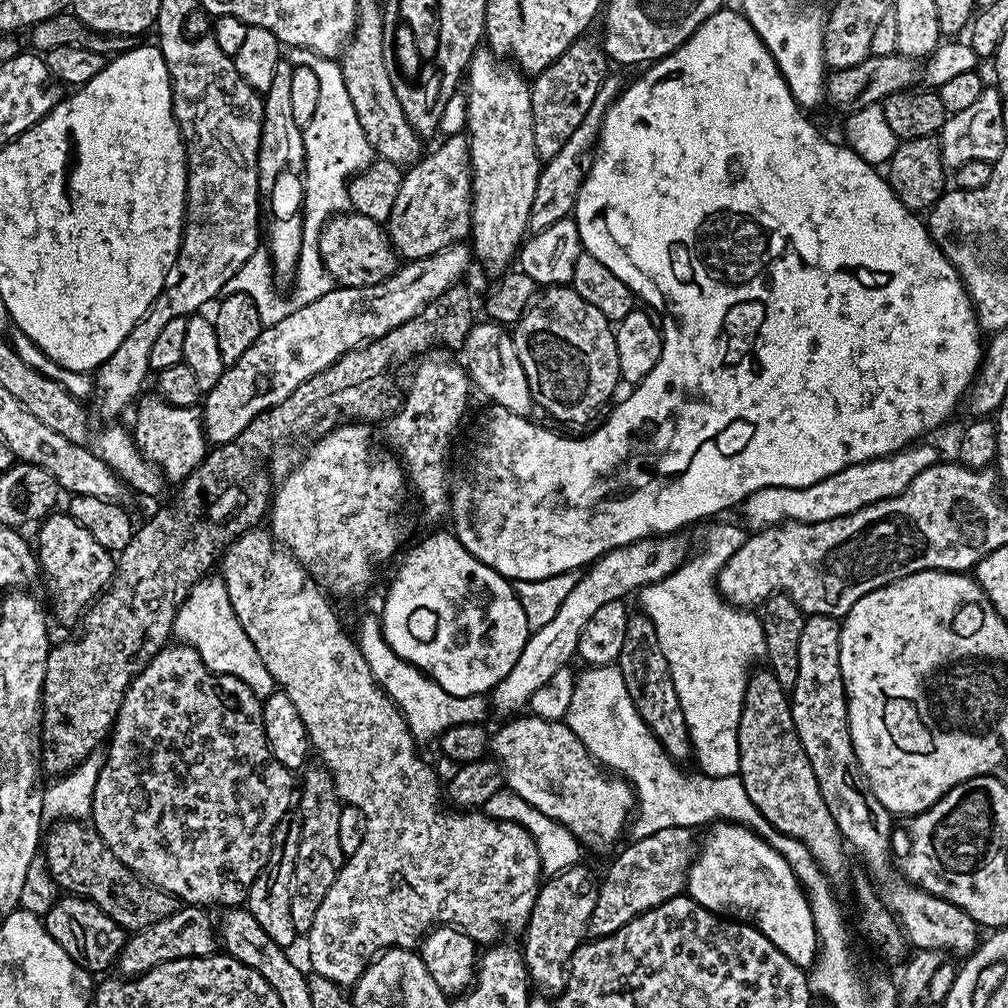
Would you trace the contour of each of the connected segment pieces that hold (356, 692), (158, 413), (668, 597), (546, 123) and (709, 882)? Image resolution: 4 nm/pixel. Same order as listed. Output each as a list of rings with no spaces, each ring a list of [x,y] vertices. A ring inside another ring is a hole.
[[[256,528],[253,532],[241,531],[226,548],[218,560],[218,572],[222,577],[230,604],[234,606],[234,614],[238,622],[242,622],[242,630],[246,630],[246,638],[258,650],[258,658],[270,670],[270,677],[273,679],[275,687],[281,692],[285,692],[294,702],[294,707],[298,710],[302,722],[306,726],[308,742],[313,753],[320,755],[319,763],[327,768],[332,781],[336,787],[336,792],[341,801],[349,808],[357,808],[364,822],[364,837],[354,850],[354,854],[345,859],[340,868],[338,878],[334,878],[334,886],[326,890],[326,898],[322,906],[318,906],[318,914],[314,917],[314,926],[306,934],[308,940],[308,960],[312,963],[311,971],[322,978],[330,978],[330,982],[341,986],[355,985],[356,979],[368,967],[370,961],[377,954],[389,948],[406,948],[409,950],[417,947],[418,941],[433,926],[458,926],[460,931],[465,932],[471,940],[475,940],[477,945],[488,946],[501,939],[500,931],[508,928],[511,924],[517,924],[520,930],[527,929],[528,922],[532,918],[536,895],[540,893],[542,883],[542,869],[538,858],[538,846],[534,838],[530,838],[528,831],[522,826],[518,826],[509,820],[494,820],[491,816],[485,816],[480,810],[453,810],[446,806],[442,799],[442,780],[436,777],[436,772],[420,757],[418,741],[408,728],[407,718],[400,712],[400,707],[391,699],[389,693],[381,687],[375,674],[366,662],[362,654],[359,643],[355,639],[348,637],[340,620],[336,617],[336,612],[332,609],[332,604],[327,600],[325,589],[310,575],[307,568],[288,551],[284,545],[277,542],[271,531]]]
[[[145,395],[135,405],[135,408],[137,407],[136,428],[134,427],[136,445],[139,446],[141,454],[155,468],[160,469],[160,475],[165,481],[182,482],[204,461],[210,451],[209,441],[204,434],[201,413],[195,407],[179,408],[169,404],[159,395],[151,395],[148,397]]]
[[[716,524],[708,532],[704,540],[704,552],[697,556],[689,555],[666,578],[639,589],[640,604],[643,615],[654,622],[654,630],[658,630],[658,646],[662,646],[662,654],[666,654],[666,662],[670,666],[670,674],[674,678],[674,690],[678,690],[678,702],[688,727],[688,737],[692,743],[692,756],[695,766],[705,776],[734,775],[740,771],[740,751],[738,750],[738,718],[742,714],[742,702],[746,694],[746,686],[752,660],[767,653],[764,641],[761,617],[744,606],[729,604],[720,595],[716,586],[716,576],[722,566],[742,546],[746,539],[736,524]]]
[[[585,34],[575,40],[565,52],[554,58],[554,62],[550,62],[550,66],[546,66],[546,70],[535,73],[531,81],[534,150],[541,162],[554,158],[554,154],[566,146],[570,134],[582,126],[582,118],[586,118],[586,110],[590,110],[594,94],[598,94],[609,71],[610,64],[604,55],[601,41],[591,40],[590,37]]]
[[[716,822],[707,831],[709,832],[699,841],[698,851],[688,867],[686,895],[706,910],[741,922],[751,921],[757,930],[770,938],[770,942],[774,942],[774,946],[778,946],[778,950],[782,950],[782,954],[786,954],[786,958],[790,958],[790,962],[805,970],[811,969],[818,960],[818,937],[814,918],[800,888],[800,880],[794,870],[786,866],[786,858],[782,858],[778,850],[771,848],[763,837],[741,824]]]

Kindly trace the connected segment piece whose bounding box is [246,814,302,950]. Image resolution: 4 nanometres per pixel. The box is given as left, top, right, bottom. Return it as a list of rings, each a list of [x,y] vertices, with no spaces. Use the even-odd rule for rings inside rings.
[[[299,815],[283,816],[272,835],[272,849],[268,855],[266,866],[254,878],[248,891],[246,907],[254,918],[258,918],[258,926],[270,934],[274,942],[282,949],[291,949],[291,944],[298,940],[294,930],[294,921],[290,919],[290,894],[292,893],[292,879],[294,878],[294,862],[298,862],[298,842],[302,838],[302,820]]]

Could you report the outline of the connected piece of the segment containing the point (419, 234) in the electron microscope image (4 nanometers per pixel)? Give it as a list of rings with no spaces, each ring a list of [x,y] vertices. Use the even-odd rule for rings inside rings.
[[[445,135],[432,153],[421,155],[415,164],[404,172],[404,181],[394,200],[394,210],[386,222],[388,238],[393,248],[405,261],[421,260],[446,246],[459,244],[472,231],[472,159],[468,153],[467,135]]]

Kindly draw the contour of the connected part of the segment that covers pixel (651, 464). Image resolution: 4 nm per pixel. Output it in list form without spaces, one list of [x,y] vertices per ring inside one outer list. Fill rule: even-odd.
[[[725,6],[716,12],[678,50],[674,50],[669,56],[663,56],[660,60],[649,63],[643,69],[644,72],[632,85],[625,87],[617,96],[616,101],[606,110],[604,120],[600,124],[600,135],[591,157],[588,174],[585,176],[582,186],[576,195],[576,207],[574,209],[574,219],[578,226],[580,243],[583,251],[590,253],[602,266],[607,266],[611,272],[618,274],[626,286],[641,301],[649,304],[647,307],[653,313],[661,312],[664,315],[662,320],[662,335],[664,337],[664,349],[660,355],[658,366],[646,374],[646,378],[631,389],[632,392],[608,417],[604,424],[600,424],[589,436],[559,436],[556,432],[551,432],[548,428],[543,428],[540,424],[531,424],[528,416],[519,416],[505,408],[495,406],[489,407],[488,421],[484,424],[484,441],[472,452],[472,485],[468,488],[468,480],[464,476],[455,477],[450,488],[450,517],[456,523],[454,535],[462,542],[474,558],[478,558],[486,566],[495,568],[499,576],[504,576],[509,582],[517,580],[546,579],[552,575],[562,574],[568,571],[577,571],[585,566],[591,565],[592,561],[604,555],[605,552],[621,548],[627,544],[633,544],[639,540],[649,538],[664,538],[669,534],[676,534],[683,524],[692,524],[695,520],[704,520],[707,516],[716,516],[719,512],[724,512],[727,508],[743,505],[744,499],[754,490],[763,488],[805,488],[814,482],[822,482],[830,478],[830,474],[838,474],[838,470],[846,470],[846,466],[851,464],[861,464],[867,460],[875,460],[878,456],[891,456],[893,452],[901,452],[903,448],[909,447],[913,442],[919,441],[927,432],[932,432],[935,428],[940,428],[948,420],[948,415],[956,408],[956,403],[965,399],[968,388],[972,385],[972,380],[980,368],[980,362],[984,358],[985,345],[980,344],[982,329],[976,320],[976,310],[972,306],[972,299],[964,289],[964,284],[960,281],[960,276],[956,268],[942,254],[942,250],[933,244],[931,236],[928,234],[928,225],[917,213],[900,201],[896,196],[896,191],[888,183],[883,175],[880,176],[875,167],[867,164],[858,153],[843,143],[835,144],[832,140],[827,140],[810,121],[807,120],[796,99],[790,94],[787,82],[782,78],[774,58],[766,50],[762,38],[750,26],[750,22],[739,11]]]

